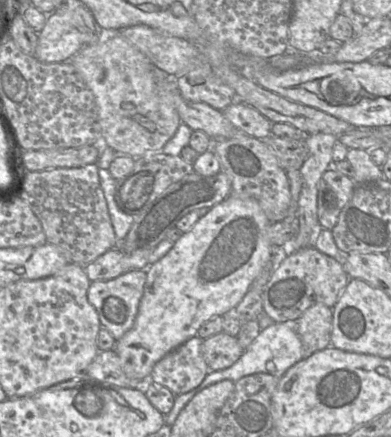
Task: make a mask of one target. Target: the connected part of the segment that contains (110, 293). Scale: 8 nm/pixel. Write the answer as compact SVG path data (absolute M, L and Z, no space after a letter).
M147 269L128 270L112 280L91 282L88 288L88 301L96 309L101 326L108 330L116 341L129 331L134 324L139 303L143 296L146 278Z

